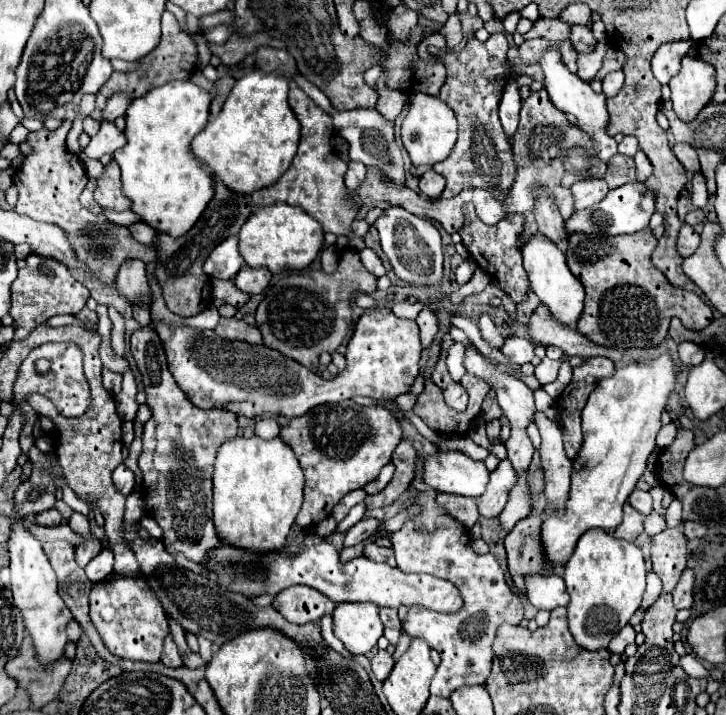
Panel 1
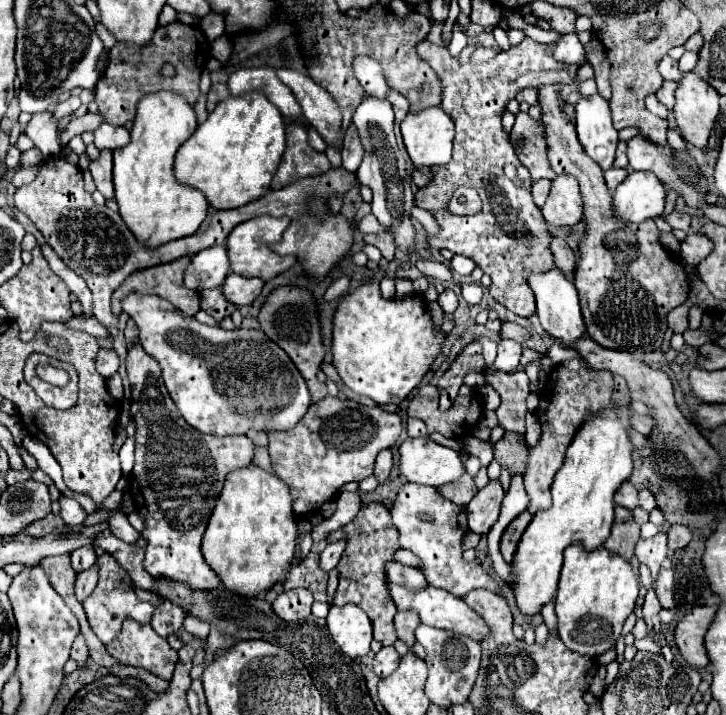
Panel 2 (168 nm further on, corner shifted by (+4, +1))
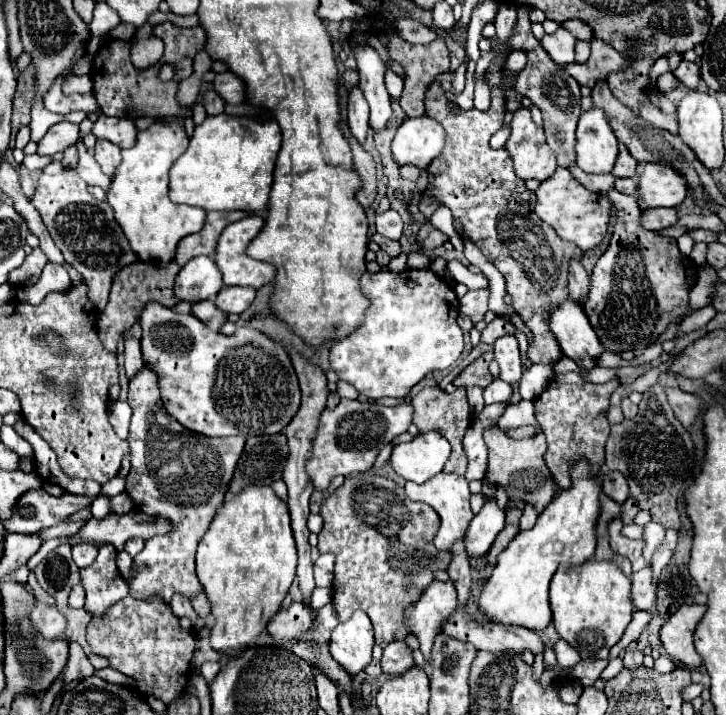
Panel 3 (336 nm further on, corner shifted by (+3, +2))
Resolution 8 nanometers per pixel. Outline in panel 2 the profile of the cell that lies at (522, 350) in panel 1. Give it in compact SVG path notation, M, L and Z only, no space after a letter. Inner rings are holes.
M500 340L498 344L498 356L494 366L502 372L514 372L520 364L520 356L522 356L522 346L514 340Z

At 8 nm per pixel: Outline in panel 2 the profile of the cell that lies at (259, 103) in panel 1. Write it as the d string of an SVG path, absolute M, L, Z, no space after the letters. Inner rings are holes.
M262 90L228 96L206 122L178 148L174 174L180 182L200 190L212 208L228 210L248 204L270 190L270 182L286 150L286 124L280 110Z

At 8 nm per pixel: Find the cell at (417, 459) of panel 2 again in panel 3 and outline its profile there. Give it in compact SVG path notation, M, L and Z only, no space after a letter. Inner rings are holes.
M435 431L421 433L413 441L399 443L393 449L391 467L407 481L425 483L427 479L443 471L449 453L451 447L443 439L443 435L437 435Z

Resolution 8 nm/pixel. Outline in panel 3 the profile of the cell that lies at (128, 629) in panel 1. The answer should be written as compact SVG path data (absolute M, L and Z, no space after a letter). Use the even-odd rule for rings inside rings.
M105 543L103 547L99 547L97 559L89 567L79 569L81 585L85 587L87 593L85 609L95 617L101 615L105 607L117 603L129 593L123 577L117 571L115 557L117 557L115 547L111 543Z

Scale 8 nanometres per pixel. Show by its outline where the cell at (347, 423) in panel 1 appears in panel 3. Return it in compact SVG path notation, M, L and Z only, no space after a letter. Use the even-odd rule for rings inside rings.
M341 399L341 403L329 411L321 413L317 439L313 443L313 457L307 463L307 473L315 483L315 489L325 489L335 475L363 473L373 467L381 445L387 445L397 435L405 433L413 421L413 405L399 403L395 407L385 407L369 401Z

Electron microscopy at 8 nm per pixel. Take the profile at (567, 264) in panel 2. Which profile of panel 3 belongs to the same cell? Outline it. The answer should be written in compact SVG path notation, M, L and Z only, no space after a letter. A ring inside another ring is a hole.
M573 261L569 271L569 299L573 299L575 303L583 303L587 293L589 293L589 275L579 261Z

